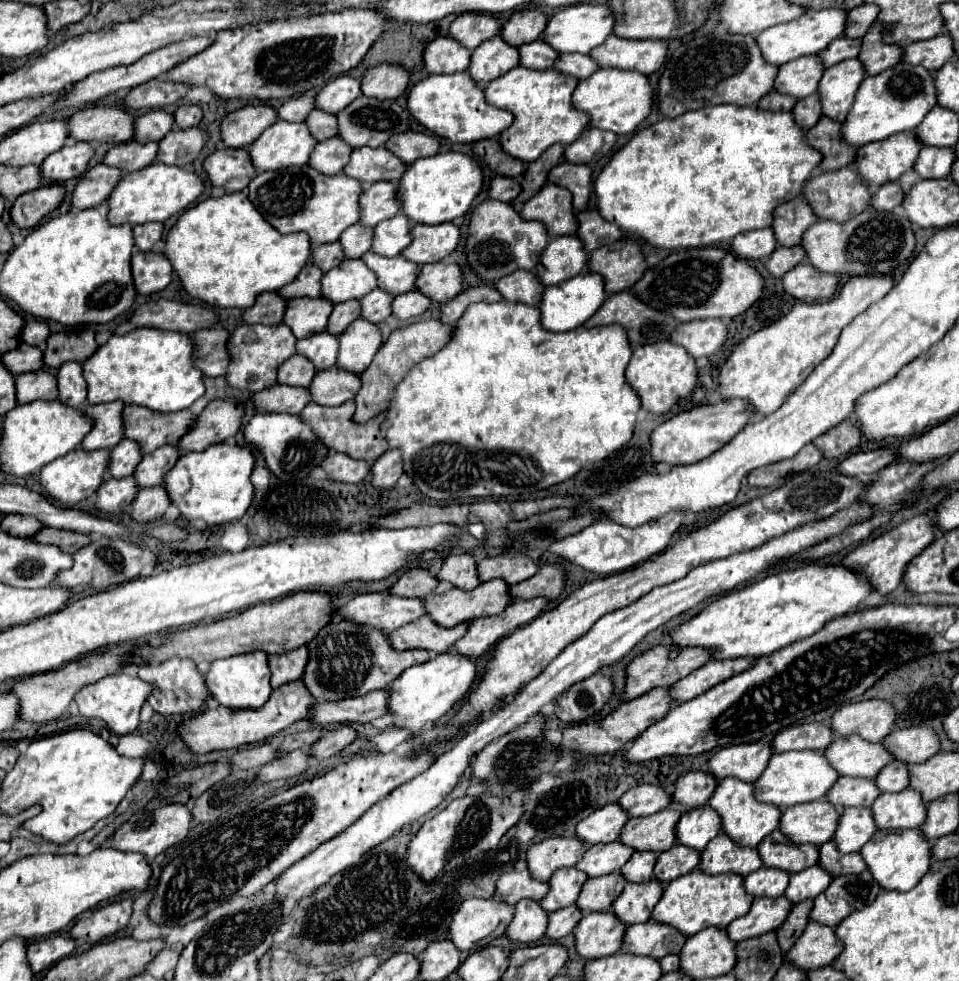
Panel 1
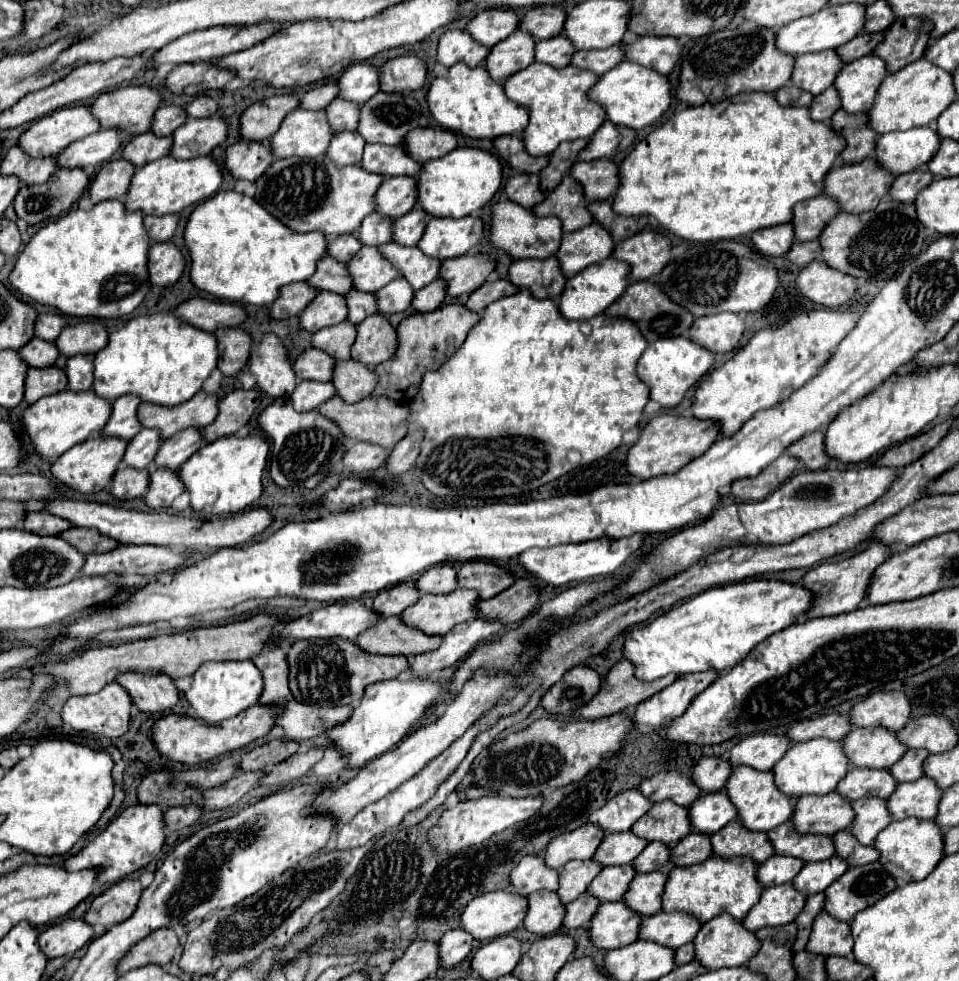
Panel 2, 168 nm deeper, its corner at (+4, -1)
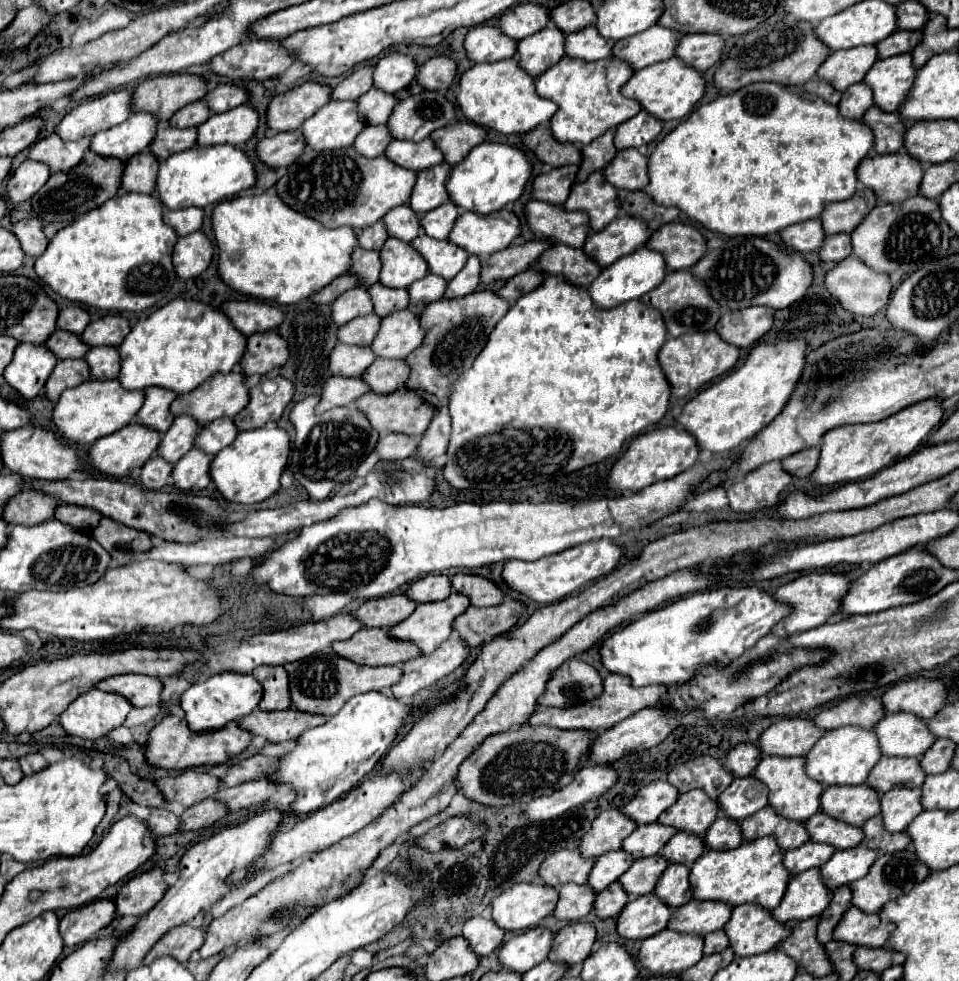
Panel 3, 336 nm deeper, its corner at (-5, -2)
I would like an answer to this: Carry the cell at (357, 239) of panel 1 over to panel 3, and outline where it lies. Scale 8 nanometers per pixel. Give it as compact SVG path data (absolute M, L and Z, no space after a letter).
M406 204L396 206L394 210L386 212L382 222L384 222L386 230L388 230L388 236L398 238L402 242L412 242L420 234L418 216Z

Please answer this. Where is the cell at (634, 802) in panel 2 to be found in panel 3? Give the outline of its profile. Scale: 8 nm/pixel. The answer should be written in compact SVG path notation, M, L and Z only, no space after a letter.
M656 780L648 786L642 786L636 796L626 806L622 806L622 814L626 814L638 826L652 824L664 810L668 810L676 802L676 798L678 790L674 790L674 786L664 780Z

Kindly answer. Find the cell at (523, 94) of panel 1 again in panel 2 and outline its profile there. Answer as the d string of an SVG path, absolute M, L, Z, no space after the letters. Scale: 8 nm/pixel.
M531 63L527 69L509 77L503 87L511 101L529 107L529 125L523 133L525 147L533 155L549 155L557 149L561 141L575 141L581 137L591 137L605 121L603 105L589 99L587 91L595 87L599 75L585 69L567 65L563 69L553 69L551 65Z

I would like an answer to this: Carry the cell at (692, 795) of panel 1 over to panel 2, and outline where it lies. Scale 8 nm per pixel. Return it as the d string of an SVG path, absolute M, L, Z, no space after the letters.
M703 757L697 767L693 769L693 781L705 791L719 791L725 787L733 767L729 765L729 759L721 757Z

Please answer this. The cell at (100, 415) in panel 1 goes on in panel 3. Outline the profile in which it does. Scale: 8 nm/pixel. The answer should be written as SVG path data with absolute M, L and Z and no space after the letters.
M154 386L150 390L144 390L144 404L136 414L138 424L164 434L174 420L174 416L170 414L172 400L174 394L166 394L166 390L158 390Z

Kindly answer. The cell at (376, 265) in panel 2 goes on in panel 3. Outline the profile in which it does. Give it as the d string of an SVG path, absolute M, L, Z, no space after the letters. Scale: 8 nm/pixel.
M388 238L380 248L380 284L388 288L406 288L410 282L420 280L428 274L428 266L424 258L414 252L414 248L406 242L398 242L396 238Z

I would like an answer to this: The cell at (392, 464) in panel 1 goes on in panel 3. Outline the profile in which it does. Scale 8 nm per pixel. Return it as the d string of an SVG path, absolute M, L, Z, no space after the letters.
M436 408L434 418L418 442L418 458L422 462L430 462L434 456L442 456L446 452L446 442L450 438L450 416L446 408Z

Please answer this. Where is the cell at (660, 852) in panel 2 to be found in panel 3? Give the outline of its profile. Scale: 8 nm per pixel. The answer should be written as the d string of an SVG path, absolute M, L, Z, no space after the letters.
M676 832L668 844L662 848L662 856L666 858L666 862L670 864L684 864L684 866L692 866L694 858L698 858L704 852L704 842L702 836L694 836L688 832Z

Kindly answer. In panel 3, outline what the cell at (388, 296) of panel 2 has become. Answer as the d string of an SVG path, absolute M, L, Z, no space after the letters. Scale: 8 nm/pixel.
M428 274L422 280L412 282L406 290L410 294L410 304L412 306L426 306L426 304L436 302L438 298L444 296L446 280L438 278L436 274Z

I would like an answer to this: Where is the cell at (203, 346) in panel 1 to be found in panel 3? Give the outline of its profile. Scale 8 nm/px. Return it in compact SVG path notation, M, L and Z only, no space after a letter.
M266 330L248 336L246 352L240 360L240 370L244 376L252 374L268 374L270 370L282 366L286 362L288 350L286 340L276 330Z

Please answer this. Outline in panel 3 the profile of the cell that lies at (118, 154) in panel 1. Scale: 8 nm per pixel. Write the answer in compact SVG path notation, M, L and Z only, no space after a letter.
M160 126L152 144L150 144L150 152L158 158L164 160L168 158L172 152L182 152L182 150L190 150L196 146L196 128L164 128Z

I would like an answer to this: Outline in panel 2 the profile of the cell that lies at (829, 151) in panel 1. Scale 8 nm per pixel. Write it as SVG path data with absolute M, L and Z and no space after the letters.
M839 109L833 119L831 119L831 127L835 131L839 131L845 139L847 139L847 147L843 149L841 157L845 163L855 163L861 161L861 155L871 155L875 149L875 137L877 133L873 133L871 129L867 129L867 115L853 115L853 113L845 113L843 109Z

